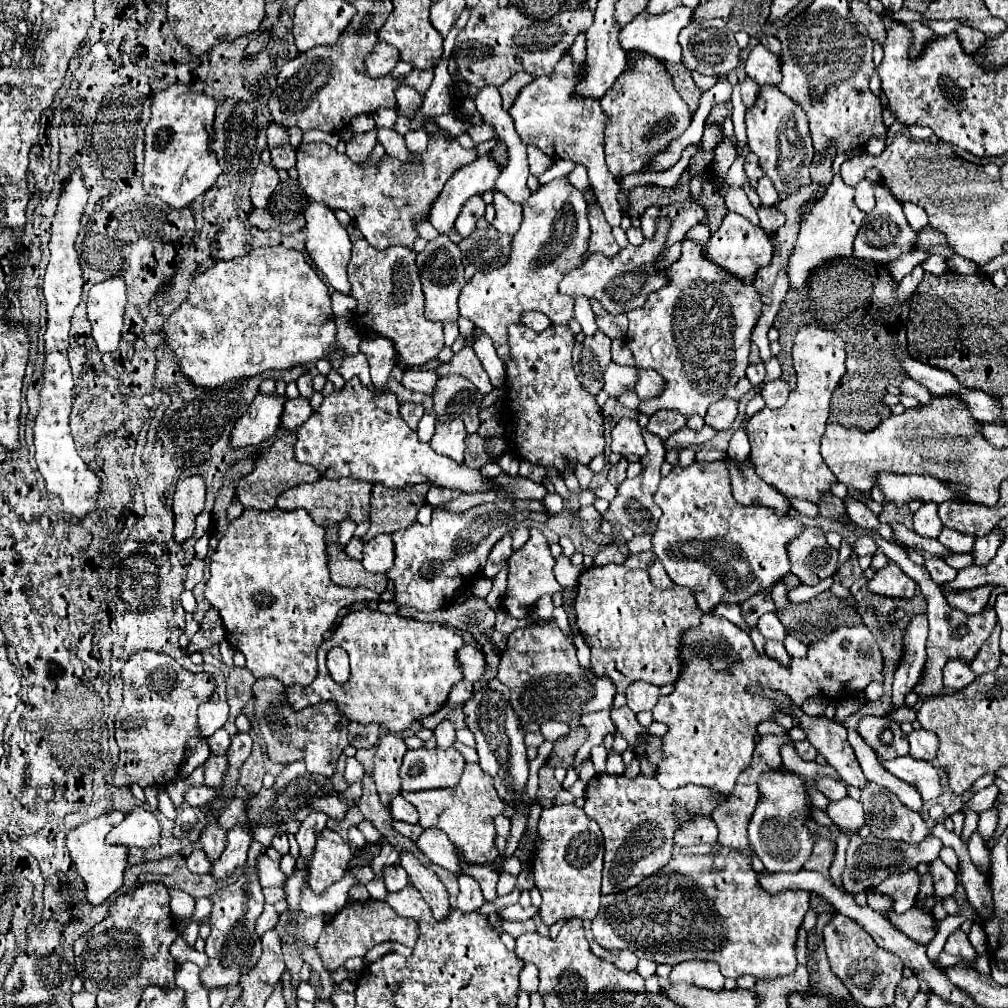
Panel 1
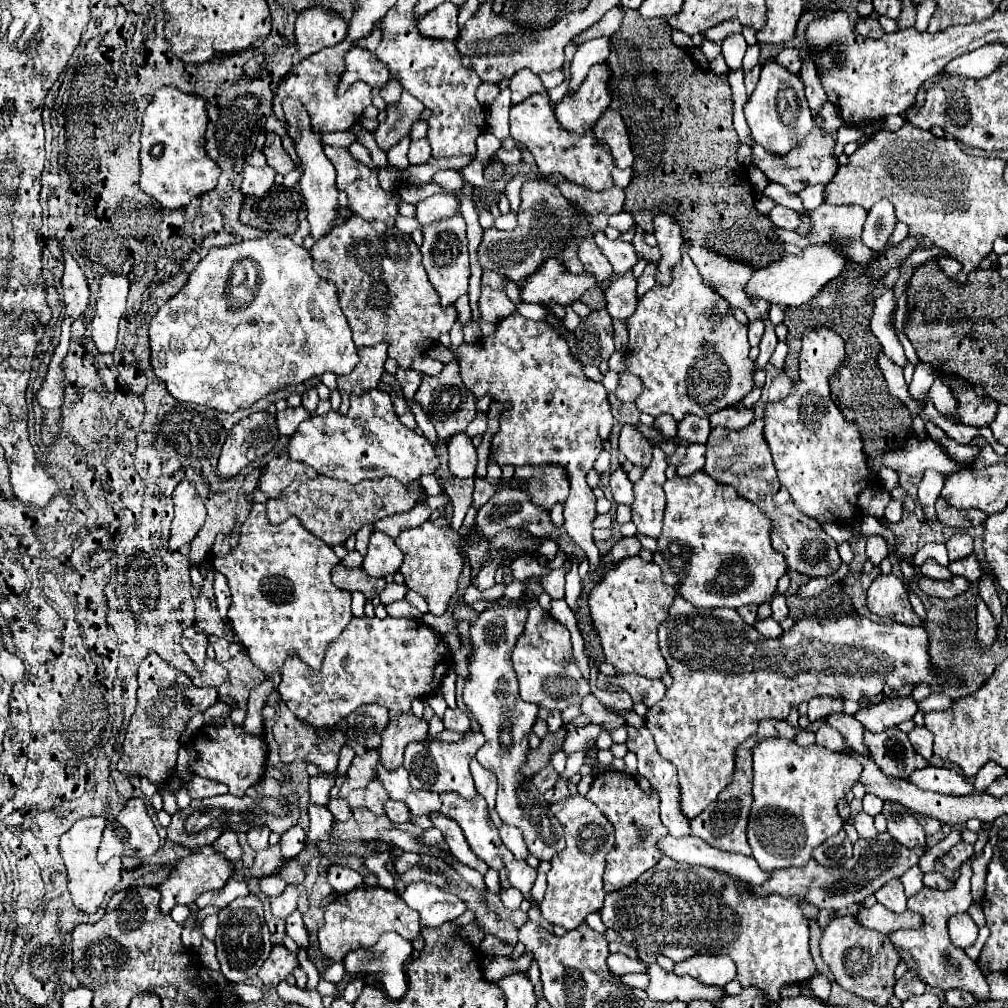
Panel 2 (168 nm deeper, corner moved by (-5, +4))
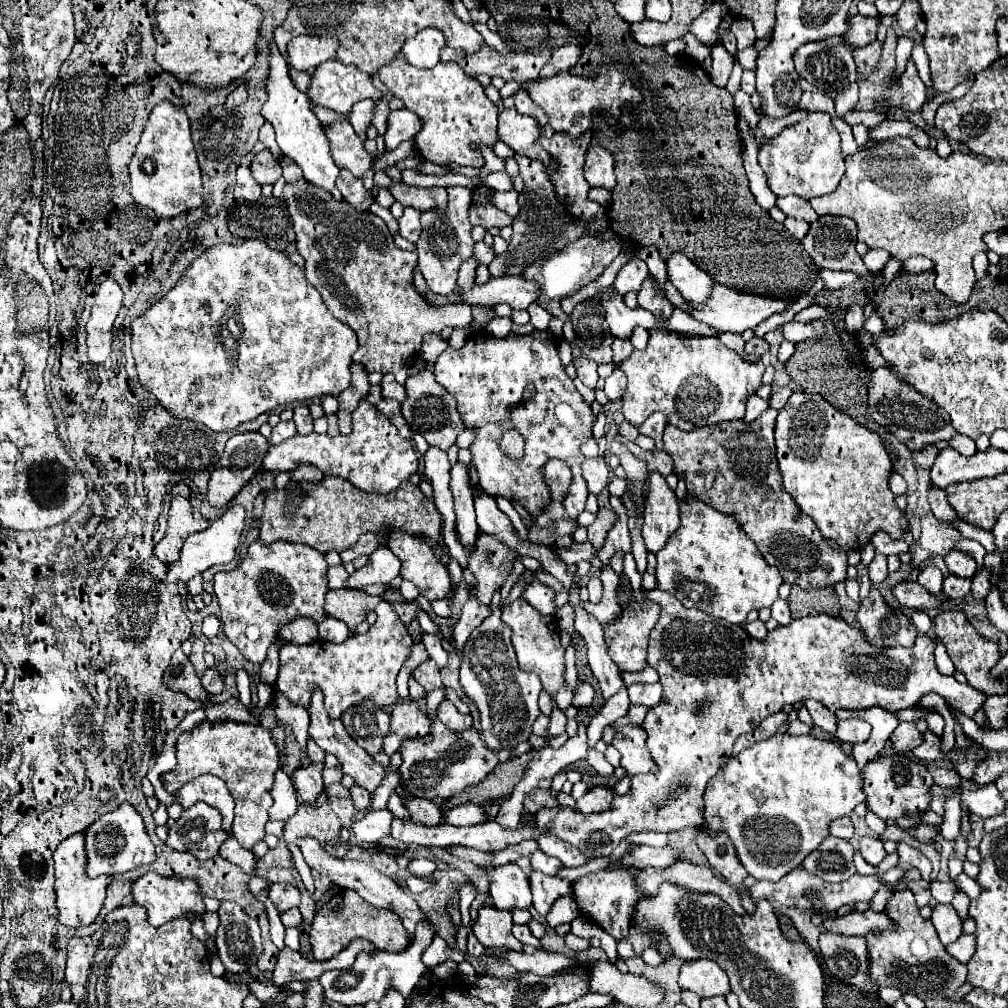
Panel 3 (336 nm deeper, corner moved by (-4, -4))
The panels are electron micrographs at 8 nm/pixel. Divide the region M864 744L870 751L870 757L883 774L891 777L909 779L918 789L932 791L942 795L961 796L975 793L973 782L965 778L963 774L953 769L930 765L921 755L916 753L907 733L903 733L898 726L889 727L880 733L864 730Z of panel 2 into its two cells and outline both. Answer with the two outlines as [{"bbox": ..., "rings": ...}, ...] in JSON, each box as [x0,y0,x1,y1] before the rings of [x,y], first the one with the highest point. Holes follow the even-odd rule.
[{"bbox":[864,726,929,779],"rings":[[[898,726],[889,727],[889,729],[885,729],[885,731],[880,733],[873,733],[873,731],[865,729],[864,744],[868,747],[870,757],[874,760],[876,766],[883,771],[883,774],[890,775],[891,777],[909,779],[911,771],[929,765],[921,755],[916,753],[916,750],[912,747],[912,743],[910,743],[907,733],[900,731]]]},{"bbox":[909,764,975,796],"rings":[[[930,764],[911,771],[909,780],[922,791],[932,791],[942,795],[961,796],[975,793],[973,782],[963,774],[953,769],[934,767]]]}]

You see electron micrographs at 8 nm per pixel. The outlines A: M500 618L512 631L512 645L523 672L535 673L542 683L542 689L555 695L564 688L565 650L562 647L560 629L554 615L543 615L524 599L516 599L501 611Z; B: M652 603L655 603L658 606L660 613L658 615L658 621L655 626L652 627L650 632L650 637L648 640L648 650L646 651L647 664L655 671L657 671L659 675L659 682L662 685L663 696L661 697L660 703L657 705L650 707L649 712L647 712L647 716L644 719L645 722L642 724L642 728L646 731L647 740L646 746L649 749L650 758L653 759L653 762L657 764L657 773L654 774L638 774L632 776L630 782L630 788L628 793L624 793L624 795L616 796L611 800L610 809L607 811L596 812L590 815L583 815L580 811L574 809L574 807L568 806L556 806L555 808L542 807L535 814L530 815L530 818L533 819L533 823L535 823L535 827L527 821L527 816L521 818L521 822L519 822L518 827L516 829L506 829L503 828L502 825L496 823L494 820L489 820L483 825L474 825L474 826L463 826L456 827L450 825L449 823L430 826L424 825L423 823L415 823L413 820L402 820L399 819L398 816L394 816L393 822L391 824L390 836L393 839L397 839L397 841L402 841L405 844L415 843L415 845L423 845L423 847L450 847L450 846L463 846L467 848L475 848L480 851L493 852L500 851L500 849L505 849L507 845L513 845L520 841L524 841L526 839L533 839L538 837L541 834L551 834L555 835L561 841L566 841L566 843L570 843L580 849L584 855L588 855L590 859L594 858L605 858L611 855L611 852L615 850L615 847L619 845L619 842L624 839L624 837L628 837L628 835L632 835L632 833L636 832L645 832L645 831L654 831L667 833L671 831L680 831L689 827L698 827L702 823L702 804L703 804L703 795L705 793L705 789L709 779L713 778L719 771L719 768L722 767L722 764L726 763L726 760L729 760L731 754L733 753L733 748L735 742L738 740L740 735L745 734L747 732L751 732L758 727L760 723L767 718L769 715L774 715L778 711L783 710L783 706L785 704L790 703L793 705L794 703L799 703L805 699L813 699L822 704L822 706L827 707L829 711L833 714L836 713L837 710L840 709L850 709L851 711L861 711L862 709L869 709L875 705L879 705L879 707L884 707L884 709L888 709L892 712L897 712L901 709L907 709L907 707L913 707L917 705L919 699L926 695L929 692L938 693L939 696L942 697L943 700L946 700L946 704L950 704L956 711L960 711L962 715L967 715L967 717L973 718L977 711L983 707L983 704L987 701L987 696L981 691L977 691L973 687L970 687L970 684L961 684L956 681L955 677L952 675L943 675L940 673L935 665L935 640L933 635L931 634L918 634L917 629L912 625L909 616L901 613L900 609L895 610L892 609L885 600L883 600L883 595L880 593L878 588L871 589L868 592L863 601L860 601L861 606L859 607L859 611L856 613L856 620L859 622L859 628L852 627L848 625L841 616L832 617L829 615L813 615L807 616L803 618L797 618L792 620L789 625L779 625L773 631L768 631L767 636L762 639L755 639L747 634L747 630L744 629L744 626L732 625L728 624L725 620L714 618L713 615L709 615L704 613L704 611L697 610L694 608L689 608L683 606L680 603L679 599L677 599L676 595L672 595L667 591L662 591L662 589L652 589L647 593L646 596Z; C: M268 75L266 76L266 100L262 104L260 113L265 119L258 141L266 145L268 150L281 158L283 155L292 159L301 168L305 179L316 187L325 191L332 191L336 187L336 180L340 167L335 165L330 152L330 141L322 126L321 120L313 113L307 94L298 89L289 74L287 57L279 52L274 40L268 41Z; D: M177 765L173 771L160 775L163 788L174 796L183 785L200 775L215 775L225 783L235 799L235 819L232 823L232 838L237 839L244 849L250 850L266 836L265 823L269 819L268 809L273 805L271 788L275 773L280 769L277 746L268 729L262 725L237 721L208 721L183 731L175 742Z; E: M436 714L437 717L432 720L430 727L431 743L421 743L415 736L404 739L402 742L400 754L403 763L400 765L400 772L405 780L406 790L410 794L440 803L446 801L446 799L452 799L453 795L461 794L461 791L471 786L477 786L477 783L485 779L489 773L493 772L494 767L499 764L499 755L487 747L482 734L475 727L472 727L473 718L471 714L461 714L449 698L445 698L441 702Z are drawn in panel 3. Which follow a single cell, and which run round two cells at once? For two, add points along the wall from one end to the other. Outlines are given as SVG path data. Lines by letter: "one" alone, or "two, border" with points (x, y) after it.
A: one
B: two, border (860, 629), (861, 635), (877, 647), (896, 645), (909, 647), (913, 644), (918, 634)
C: two, border (266, 122), (273, 129), (277, 148), (282, 155)
D: one
E: two, border (437, 716), (445, 725), (454, 730), (461, 730), (471, 726)

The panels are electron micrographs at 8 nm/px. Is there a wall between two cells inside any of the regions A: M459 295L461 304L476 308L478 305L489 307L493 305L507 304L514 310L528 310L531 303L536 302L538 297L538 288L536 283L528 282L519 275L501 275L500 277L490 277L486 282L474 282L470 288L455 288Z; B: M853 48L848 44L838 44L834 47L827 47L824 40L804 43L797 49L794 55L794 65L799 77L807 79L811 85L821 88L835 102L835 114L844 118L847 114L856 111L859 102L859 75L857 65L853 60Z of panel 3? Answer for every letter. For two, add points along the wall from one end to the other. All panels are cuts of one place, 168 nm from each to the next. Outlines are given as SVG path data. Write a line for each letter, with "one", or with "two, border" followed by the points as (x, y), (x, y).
A: one
B: one

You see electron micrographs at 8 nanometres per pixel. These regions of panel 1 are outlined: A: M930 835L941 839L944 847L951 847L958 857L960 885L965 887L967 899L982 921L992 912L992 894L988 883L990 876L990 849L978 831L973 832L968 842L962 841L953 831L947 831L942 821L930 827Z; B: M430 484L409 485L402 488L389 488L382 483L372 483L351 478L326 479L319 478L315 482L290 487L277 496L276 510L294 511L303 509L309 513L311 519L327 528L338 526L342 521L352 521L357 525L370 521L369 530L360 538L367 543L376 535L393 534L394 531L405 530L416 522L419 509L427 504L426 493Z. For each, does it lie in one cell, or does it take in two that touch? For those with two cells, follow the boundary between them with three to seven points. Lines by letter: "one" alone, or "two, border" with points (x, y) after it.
A: two, border (968, 842), (968, 855), (973, 864), (987, 876)
B: two, border (376, 484), (372, 488), (369, 499), (370, 520)

